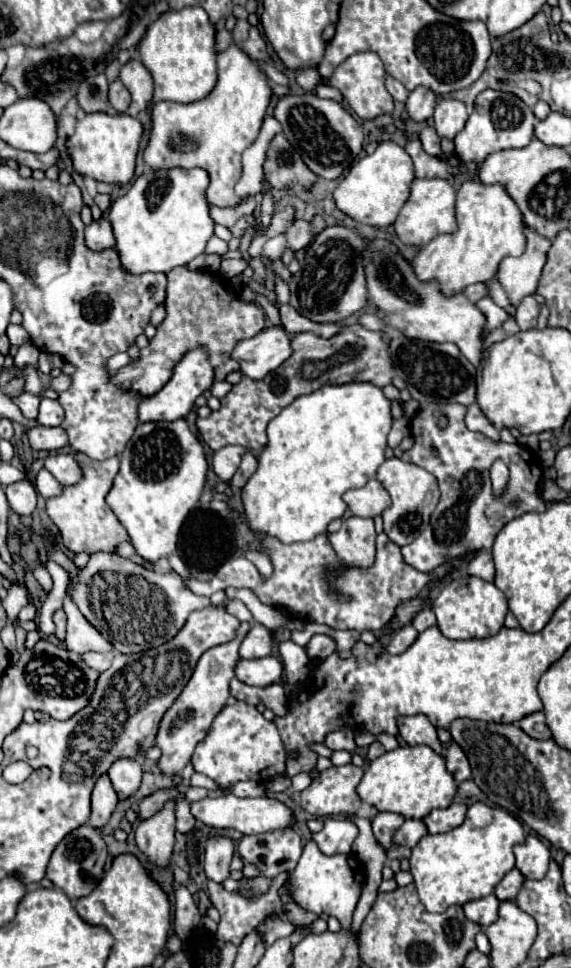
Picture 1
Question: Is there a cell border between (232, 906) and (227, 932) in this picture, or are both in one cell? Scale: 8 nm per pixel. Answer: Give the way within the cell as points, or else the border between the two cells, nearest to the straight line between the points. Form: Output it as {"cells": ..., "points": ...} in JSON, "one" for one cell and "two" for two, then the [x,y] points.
{"cells":"one","points":[[224,925]]}

